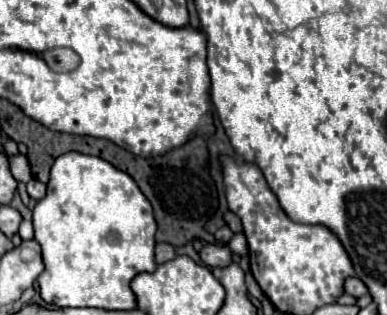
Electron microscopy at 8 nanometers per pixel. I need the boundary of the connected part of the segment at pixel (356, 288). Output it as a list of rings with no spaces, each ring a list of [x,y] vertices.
[[[349,277],[349,279],[345,279],[345,293],[353,295],[353,297],[361,297],[367,293],[367,287],[357,277]]]

